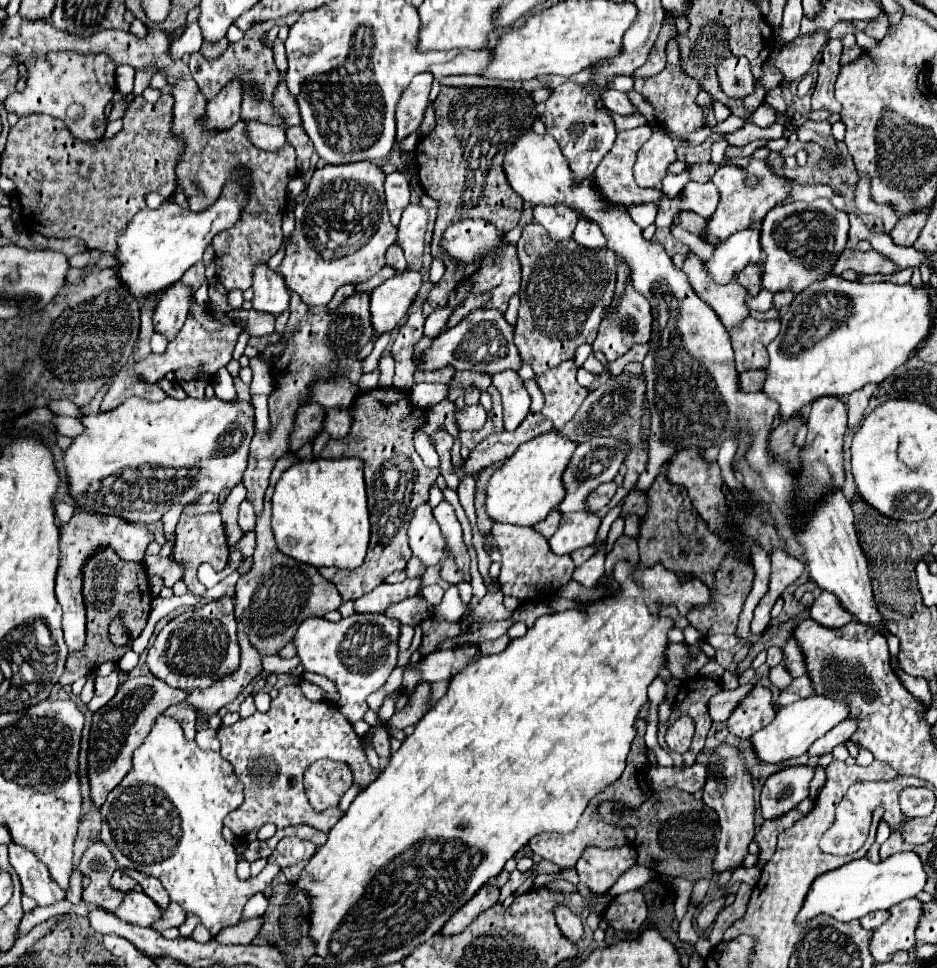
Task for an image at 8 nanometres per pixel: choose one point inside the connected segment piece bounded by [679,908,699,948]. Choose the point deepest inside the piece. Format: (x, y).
(686, 932)

